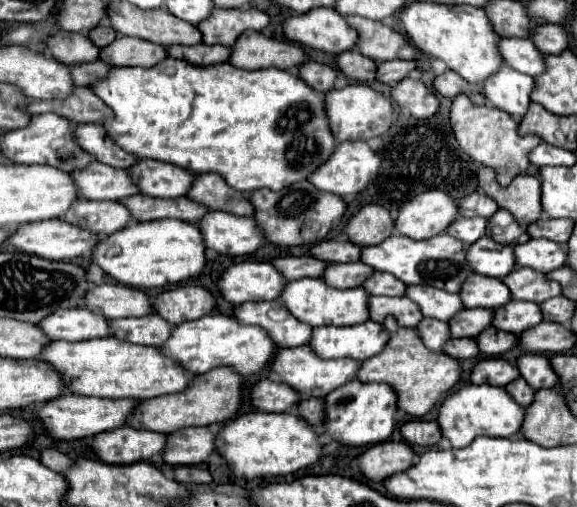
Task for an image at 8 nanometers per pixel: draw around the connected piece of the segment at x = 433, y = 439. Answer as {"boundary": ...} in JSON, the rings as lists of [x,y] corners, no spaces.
{"boundary":[[[408,421],[400,427],[400,433],[408,445],[420,447],[434,447],[442,439],[440,429],[434,421]]]}

